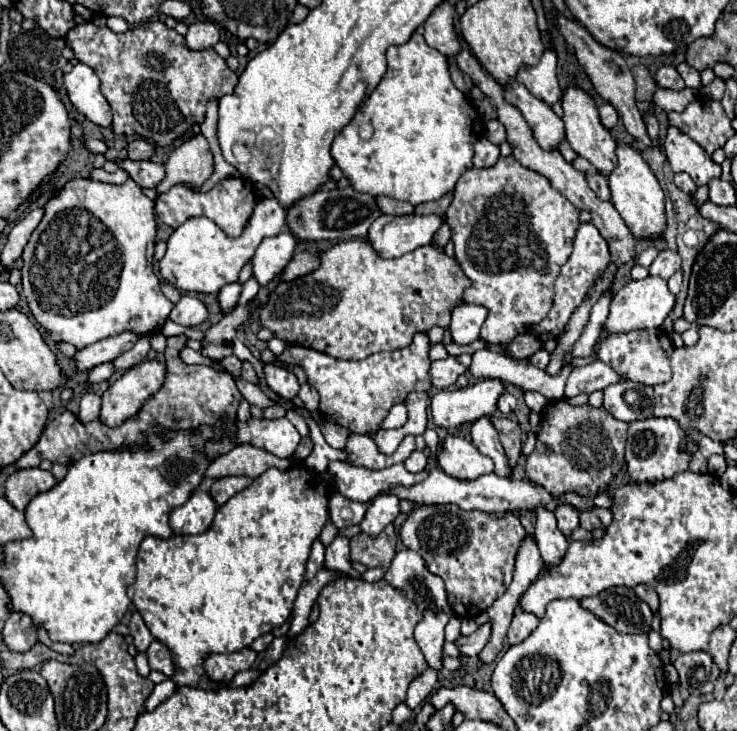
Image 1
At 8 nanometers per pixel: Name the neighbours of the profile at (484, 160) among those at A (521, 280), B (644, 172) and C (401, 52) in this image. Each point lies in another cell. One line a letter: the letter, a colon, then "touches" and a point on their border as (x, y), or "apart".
A: touches (487, 167)
B: apart
C: touches (473, 149)

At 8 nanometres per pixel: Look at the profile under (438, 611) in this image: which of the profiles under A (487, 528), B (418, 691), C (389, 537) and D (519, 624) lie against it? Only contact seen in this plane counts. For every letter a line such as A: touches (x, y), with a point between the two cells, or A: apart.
A: touches (433, 573)
B: touches (433, 670)
C: touches (391, 561)
D: apart

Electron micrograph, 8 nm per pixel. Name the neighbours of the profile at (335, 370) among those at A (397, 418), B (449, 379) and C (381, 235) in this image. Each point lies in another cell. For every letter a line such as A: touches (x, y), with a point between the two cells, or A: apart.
A: touches (388, 412)
B: touches (430, 374)
C: apart

